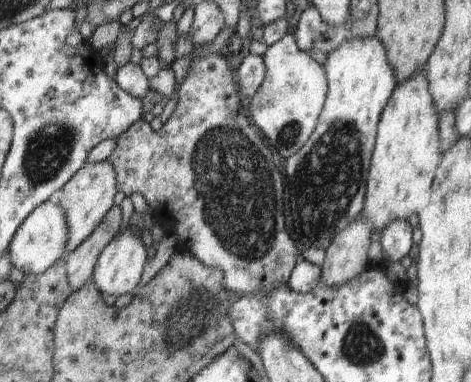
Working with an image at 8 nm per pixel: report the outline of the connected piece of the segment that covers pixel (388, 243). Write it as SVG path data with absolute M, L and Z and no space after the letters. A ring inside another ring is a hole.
M405 219L391 221L381 233L378 234L381 243L384 261L407 262L409 251L413 247L411 224Z

